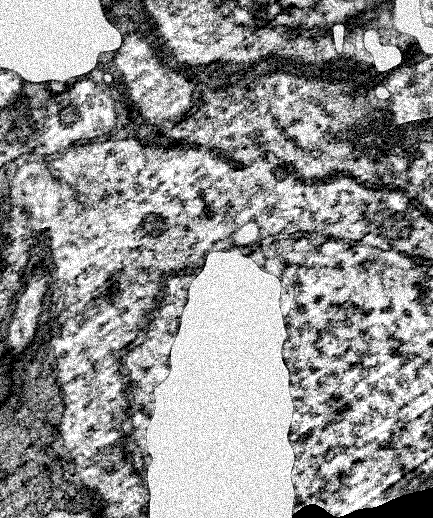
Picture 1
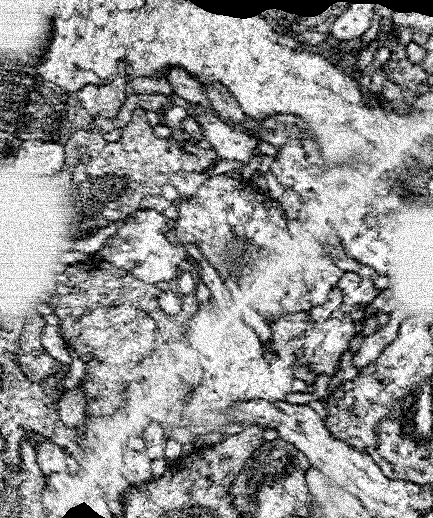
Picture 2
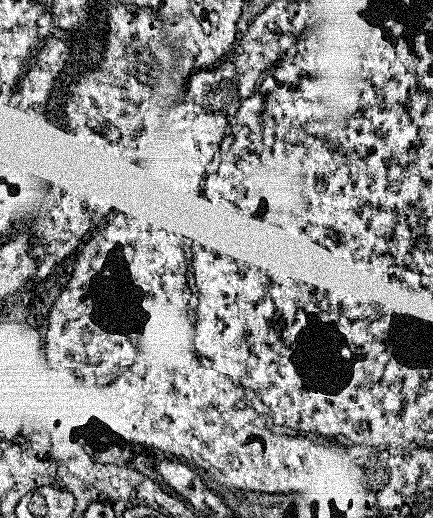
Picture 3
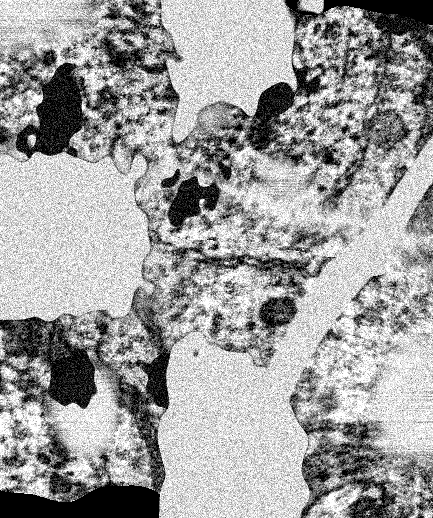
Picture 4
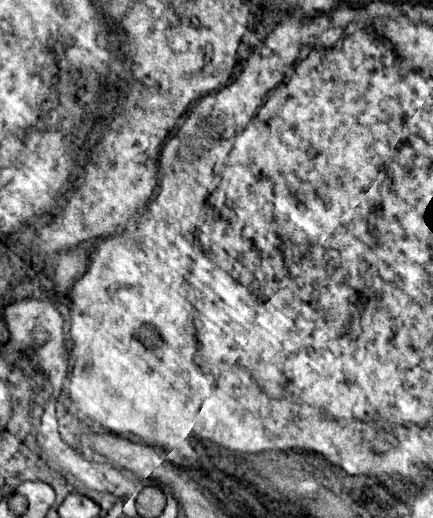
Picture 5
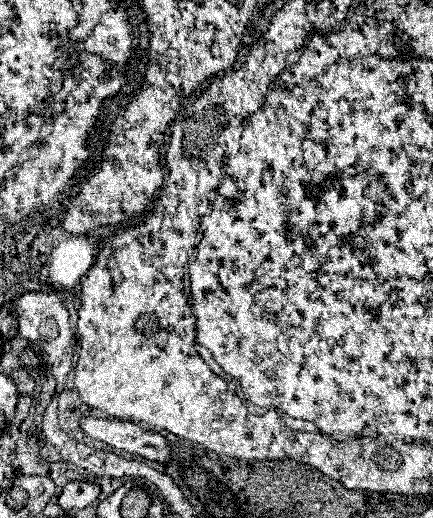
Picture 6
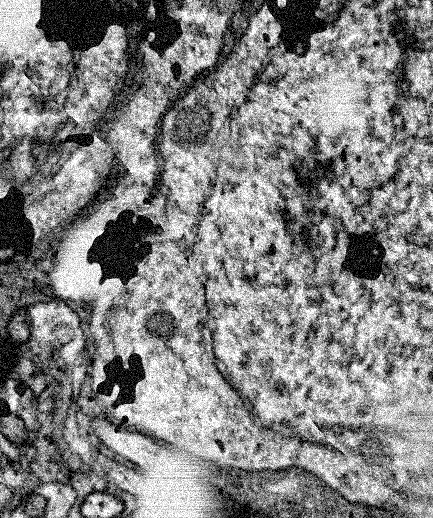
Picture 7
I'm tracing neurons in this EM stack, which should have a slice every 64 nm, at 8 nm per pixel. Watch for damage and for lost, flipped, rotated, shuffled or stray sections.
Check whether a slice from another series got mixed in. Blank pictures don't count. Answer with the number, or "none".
2

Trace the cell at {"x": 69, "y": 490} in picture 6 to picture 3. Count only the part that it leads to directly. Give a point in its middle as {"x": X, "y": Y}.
{"x": 100, "y": 517}

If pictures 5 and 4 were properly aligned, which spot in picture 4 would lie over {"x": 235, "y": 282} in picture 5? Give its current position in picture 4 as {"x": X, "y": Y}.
{"x": 202, "y": 224}

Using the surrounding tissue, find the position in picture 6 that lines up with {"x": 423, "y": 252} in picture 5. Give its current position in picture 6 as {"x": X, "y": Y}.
{"x": 422, "y": 266}

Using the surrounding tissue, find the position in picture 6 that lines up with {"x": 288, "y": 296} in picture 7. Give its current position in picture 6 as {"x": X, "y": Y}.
{"x": 288, "y": 298}

